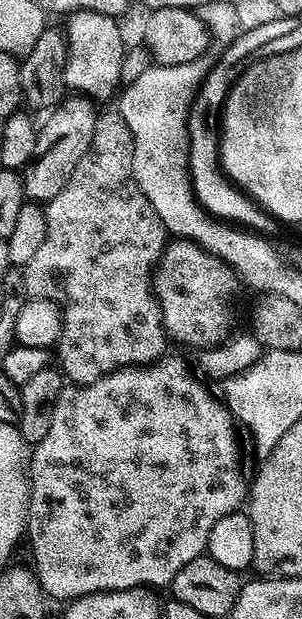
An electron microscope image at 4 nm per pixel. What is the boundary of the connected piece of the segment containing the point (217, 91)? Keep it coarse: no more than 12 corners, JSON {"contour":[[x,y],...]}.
{"contour":[[235,67],[207,69],[188,114],[192,189],[211,216],[269,234],[277,221],[224,175]]}

